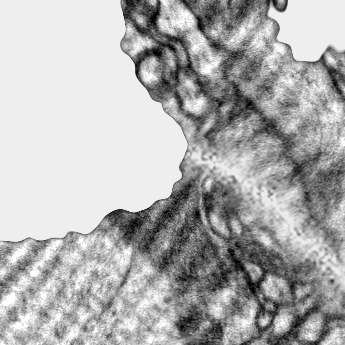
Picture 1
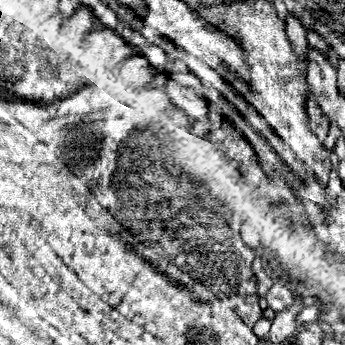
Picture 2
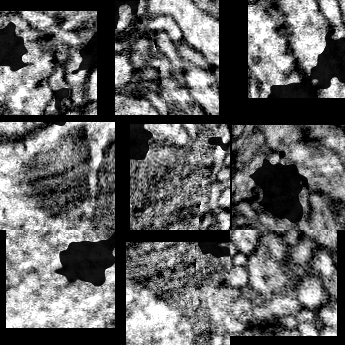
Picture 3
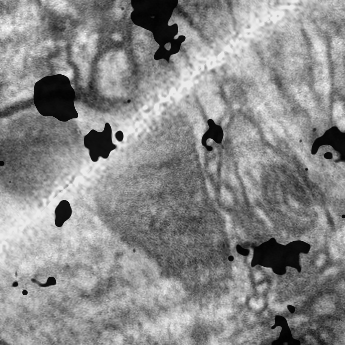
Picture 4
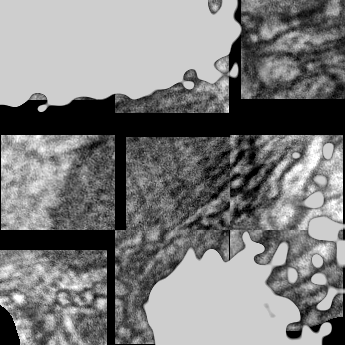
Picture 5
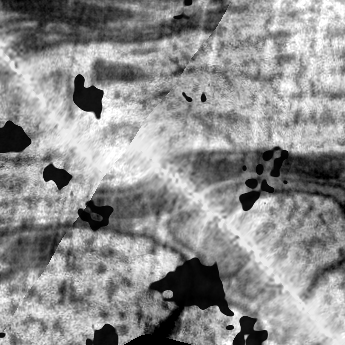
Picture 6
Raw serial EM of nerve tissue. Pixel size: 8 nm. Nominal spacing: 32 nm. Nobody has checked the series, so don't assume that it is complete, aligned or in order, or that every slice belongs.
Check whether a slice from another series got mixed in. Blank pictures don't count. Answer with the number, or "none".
6

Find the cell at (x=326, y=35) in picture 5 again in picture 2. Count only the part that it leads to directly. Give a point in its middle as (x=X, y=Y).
(x=76, y=28)

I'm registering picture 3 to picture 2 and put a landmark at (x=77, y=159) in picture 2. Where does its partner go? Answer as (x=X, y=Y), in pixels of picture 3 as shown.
(x=59, y=193)

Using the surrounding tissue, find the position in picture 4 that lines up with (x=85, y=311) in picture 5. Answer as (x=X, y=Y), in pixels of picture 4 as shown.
(x=273, y=283)

